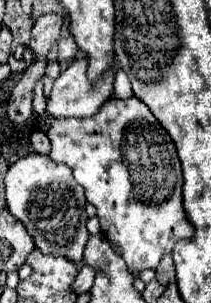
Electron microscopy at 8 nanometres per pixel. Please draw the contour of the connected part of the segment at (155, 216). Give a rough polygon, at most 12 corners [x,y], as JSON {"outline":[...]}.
{"outline":[[143,101],[55,119],[129,269],[193,235],[175,143]]}

